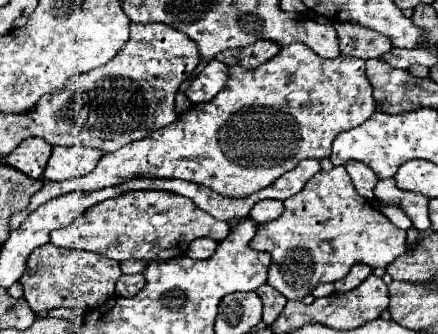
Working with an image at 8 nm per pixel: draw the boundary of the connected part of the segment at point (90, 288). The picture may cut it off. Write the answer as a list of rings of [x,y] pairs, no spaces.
[[[45,244],[39,250],[35,250],[35,254],[31,254],[31,258],[27,260],[27,270],[19,282],[25,288],[25,300],[35,312],[61,306],[89,310],[103,304],[107,298],[115,294],[115,282],[119,276],[121,276],[119,264],[103,254],[83,250],[63,250]]]

